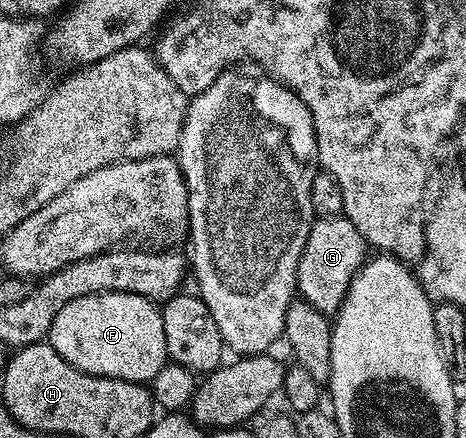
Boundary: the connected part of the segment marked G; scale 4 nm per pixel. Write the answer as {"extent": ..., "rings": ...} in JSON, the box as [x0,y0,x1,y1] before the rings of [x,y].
{"extent":[296,216,369,317],"rings":[[[345,216],[313,219],[310,238],[306,238],[306,250],[302,250],[302,262],[298,262],[296,290],[299,299],[314,306],[314,310],[323,316],[335,317],[344,305],[352,280],[364,265],[369,252],[369,245],[365,244],[362,234],[358,234],[354,222]]]}

